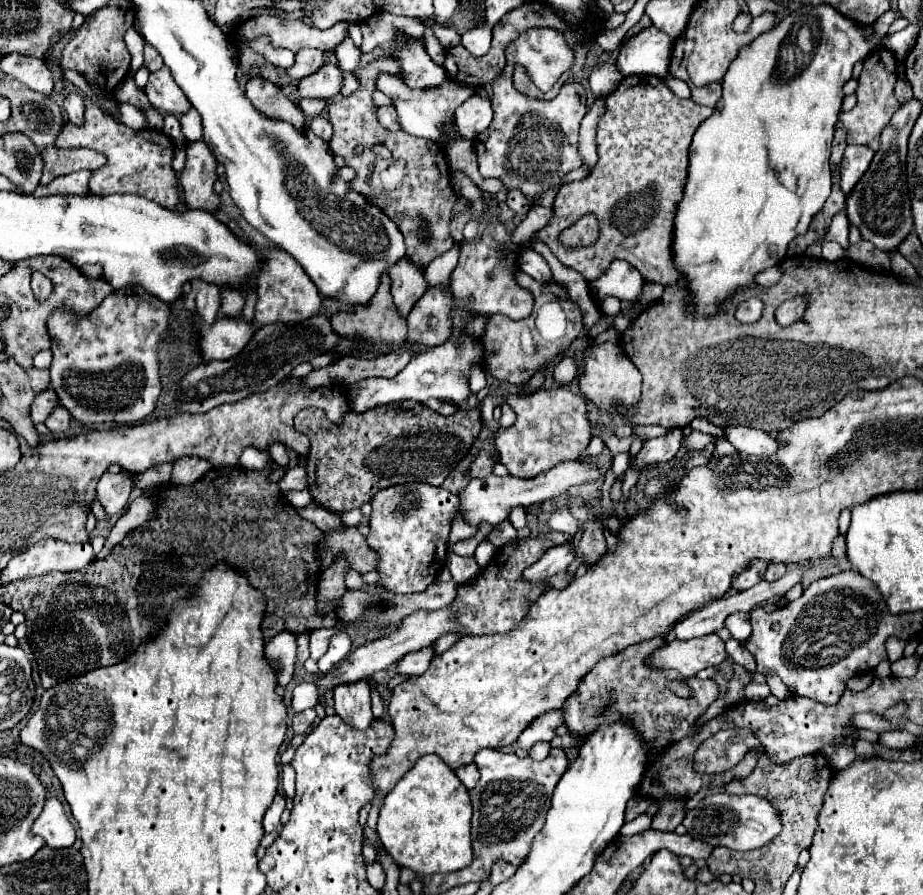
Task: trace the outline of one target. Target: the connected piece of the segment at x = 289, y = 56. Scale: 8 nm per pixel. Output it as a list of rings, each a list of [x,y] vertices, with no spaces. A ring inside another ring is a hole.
[[[259,39],[259,43],[255,43],[255,47],[259,47],[259,51],[263,51],[263,55],[267,55],[267,61],[271,65],[275,65],[283,71],[287,71],[295,63],[295,53],[293,51],[275,49],[275,47],[271,47],[271,43],[267,43],[267,39]]]

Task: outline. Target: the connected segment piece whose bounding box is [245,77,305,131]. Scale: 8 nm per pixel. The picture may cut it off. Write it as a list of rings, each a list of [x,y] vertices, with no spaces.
[[[251,77],[247,81],[245,95],[253,103],[253,107],[259,109],[269,119],[287,121],[299,131],[305,129],[305,117],[303,117],[301,109],[293,101],[289,101],[281,93],[281,89],[277,85],[273,85],[269,79],[265,79],[265,77]]]

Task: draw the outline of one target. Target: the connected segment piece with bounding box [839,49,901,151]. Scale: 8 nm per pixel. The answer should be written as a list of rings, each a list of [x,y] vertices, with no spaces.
[[[879,49],[879,51],[871,53],[871,57],[863,63],[863,73],[859,77],[859,87],[855,91],[857,105],[849,113],[841,113],[841,117],[839,117],[843,121],[843,127],[847,129],[847,143],[867,145],[873,151],[879,149],[881,131],[889,125],[891,117],[901,107],[901,103],[893,95],[895,81],[897,81],[897,75],[895,75],[893,53],[887,51],[887,49]]]

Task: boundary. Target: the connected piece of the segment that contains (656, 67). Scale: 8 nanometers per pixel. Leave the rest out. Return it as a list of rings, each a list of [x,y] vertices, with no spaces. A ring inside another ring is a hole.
[[[651,25],[621,43],[621,49],[617,55],[617,69],[621,75],[663,77],[669,69],[671,49],[673,49],[673,39],[671,37],[667,39],[663,31]],[[665,59],[667,59],[667,69],[665,69]]]

